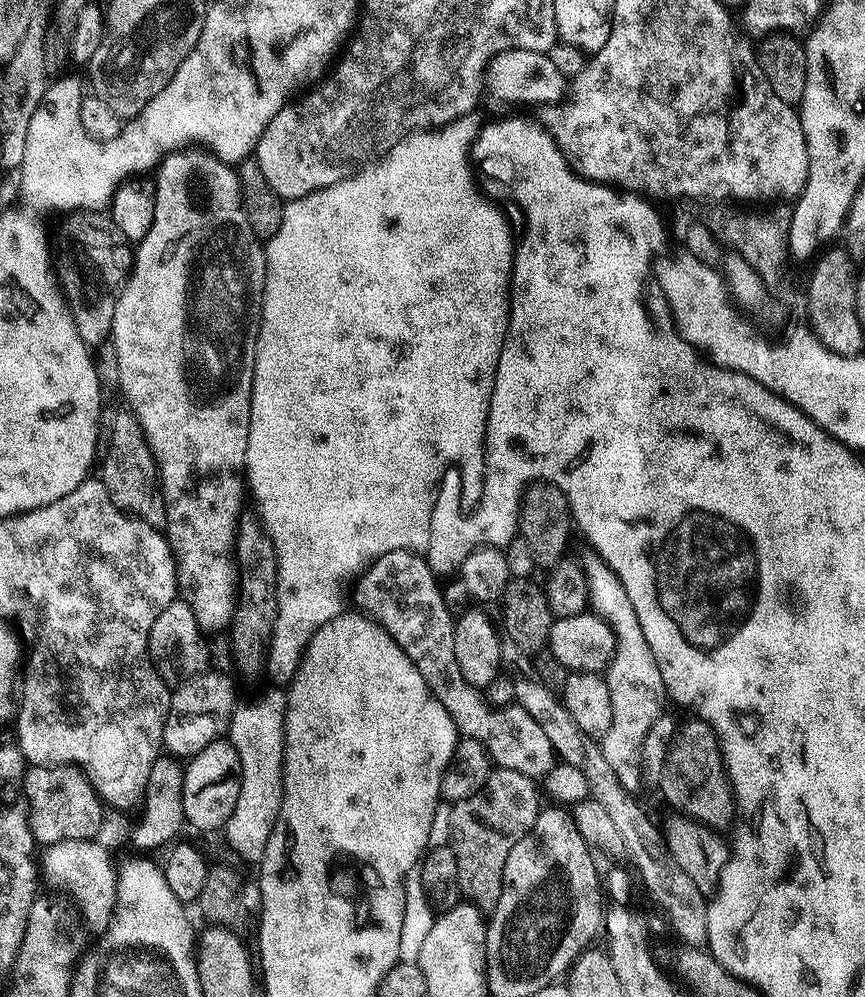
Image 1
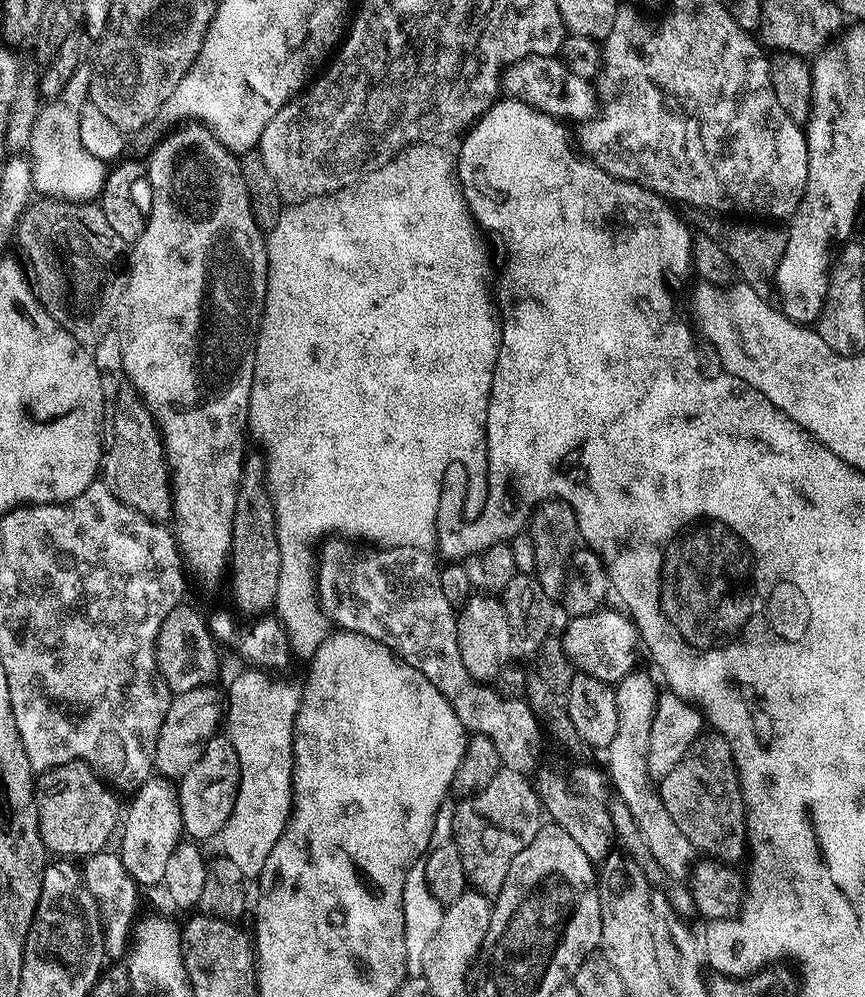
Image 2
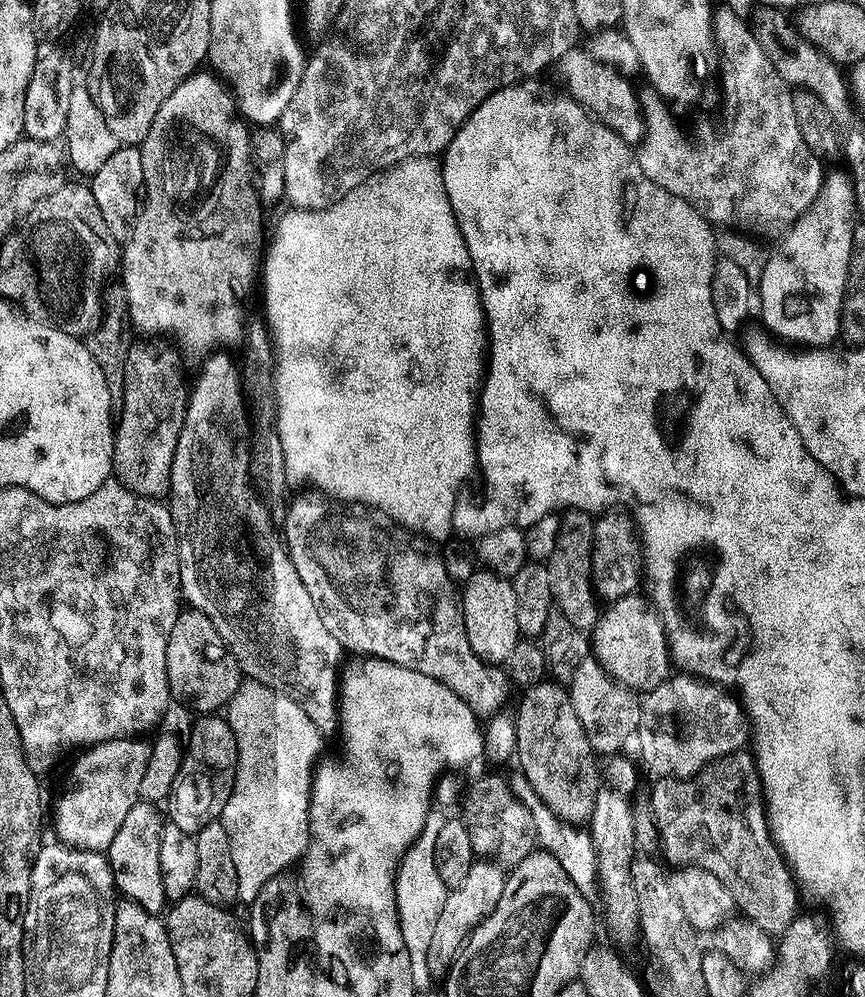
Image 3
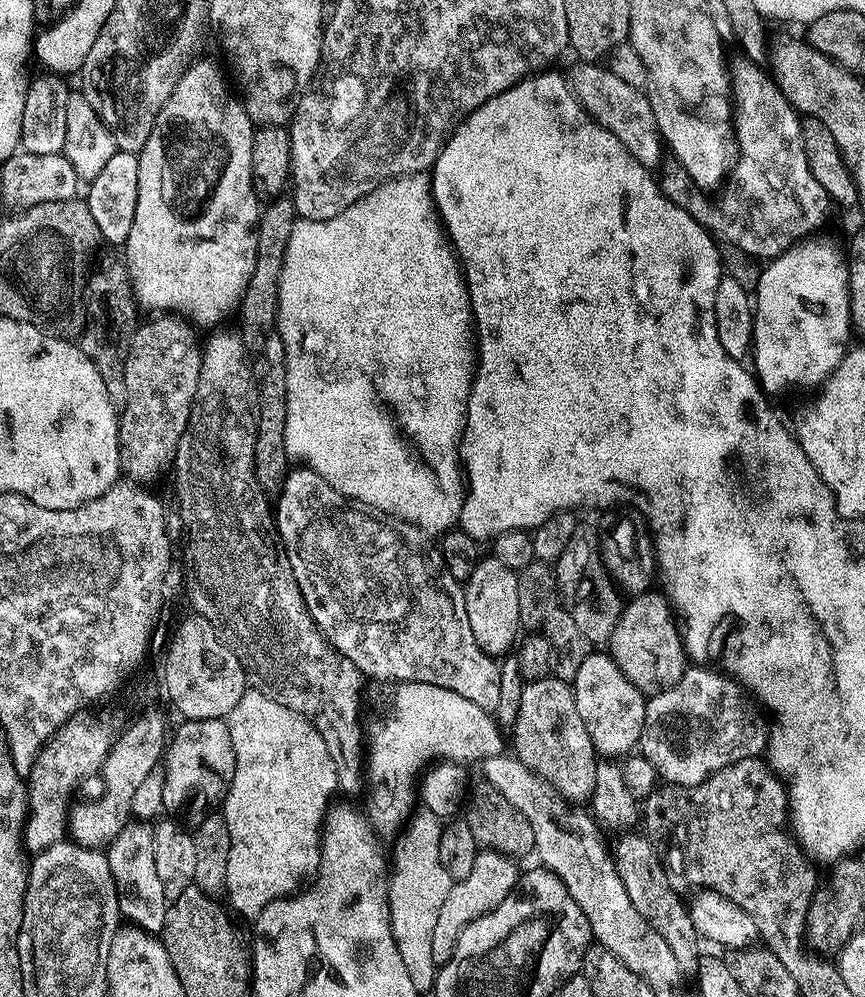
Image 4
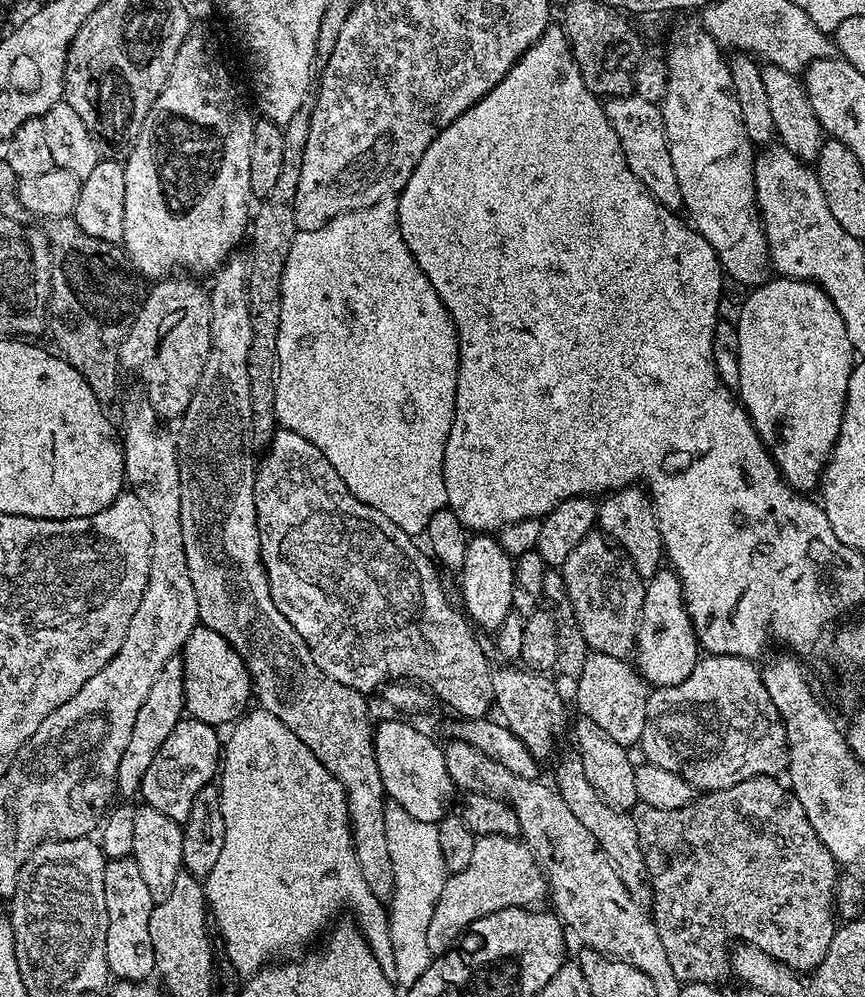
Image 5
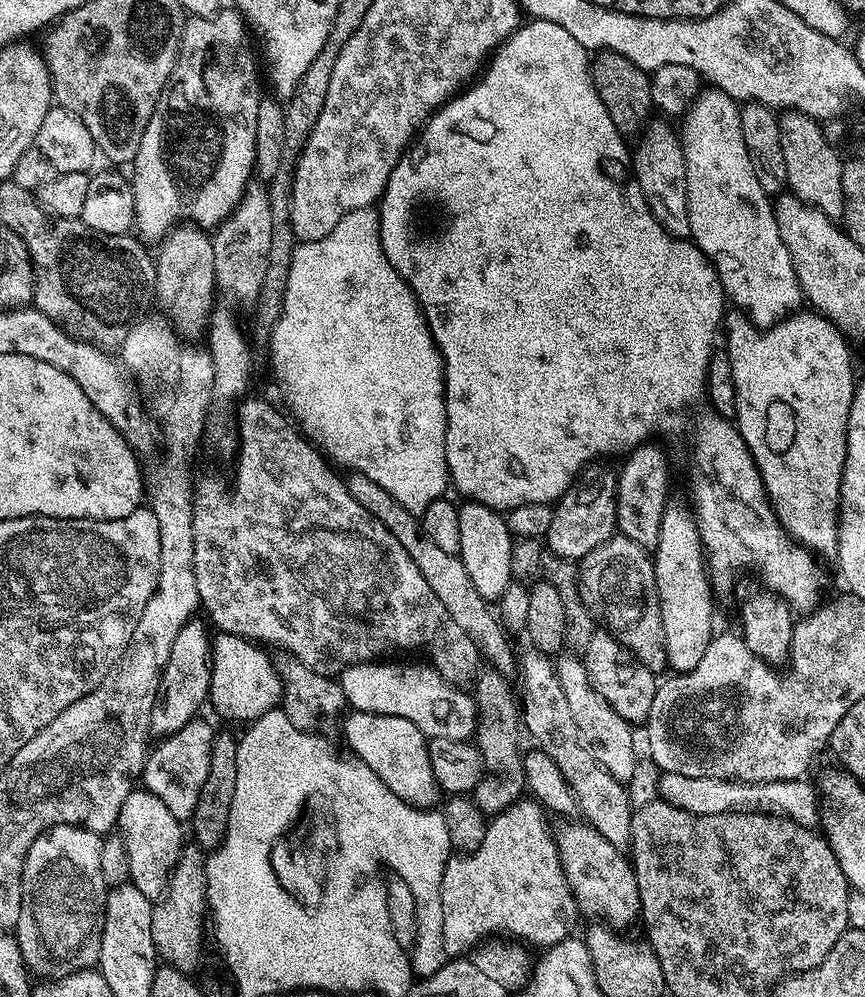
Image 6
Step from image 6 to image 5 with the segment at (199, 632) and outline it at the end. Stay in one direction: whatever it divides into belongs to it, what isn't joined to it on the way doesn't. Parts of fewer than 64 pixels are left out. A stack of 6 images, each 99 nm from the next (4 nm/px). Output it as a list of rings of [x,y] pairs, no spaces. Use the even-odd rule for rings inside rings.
[[[173,658],[168,665],[158,674],[146,702],[142,702],[142,710],[135,722],[134,734],[130,738],[130,746],[123,755],[118,774],[116,775],[116,787],[119,795],[132,796],[147,781],[148,773],[152,771],[156,763],[156,756],[160,748],[170,738],[170,732],[178,726],[185,715],[184,705],[184,681],[186,679],[185,669],[179,659]]]

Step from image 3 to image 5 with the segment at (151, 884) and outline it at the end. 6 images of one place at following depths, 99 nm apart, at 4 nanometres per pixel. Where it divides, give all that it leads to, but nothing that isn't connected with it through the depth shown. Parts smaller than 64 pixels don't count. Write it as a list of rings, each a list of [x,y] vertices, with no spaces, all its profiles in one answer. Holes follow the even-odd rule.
[[[131,855],[109,859],[104,865],[104,881],[108,895],[108,971],[120,980],[147,981],[148,975],[156,972],[156,955],[150,942],[154,893]]]

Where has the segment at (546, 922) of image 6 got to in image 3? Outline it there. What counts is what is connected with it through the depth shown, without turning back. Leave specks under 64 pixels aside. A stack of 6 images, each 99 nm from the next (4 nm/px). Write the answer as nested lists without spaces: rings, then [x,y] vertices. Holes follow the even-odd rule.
[[[473,862],[470,874],[466,874],[466,878],[462,878],[462,882],[458,882],[458,886],[449,891],[438,922],[435,923],[434,934],[431,935],[430,950],[427,951],[427,965],[434,978],[449,975],[456,955],[460,953],[469,936],[498,906],[498,898],[502,898],[505,879],[505,869],[491,862]]]

